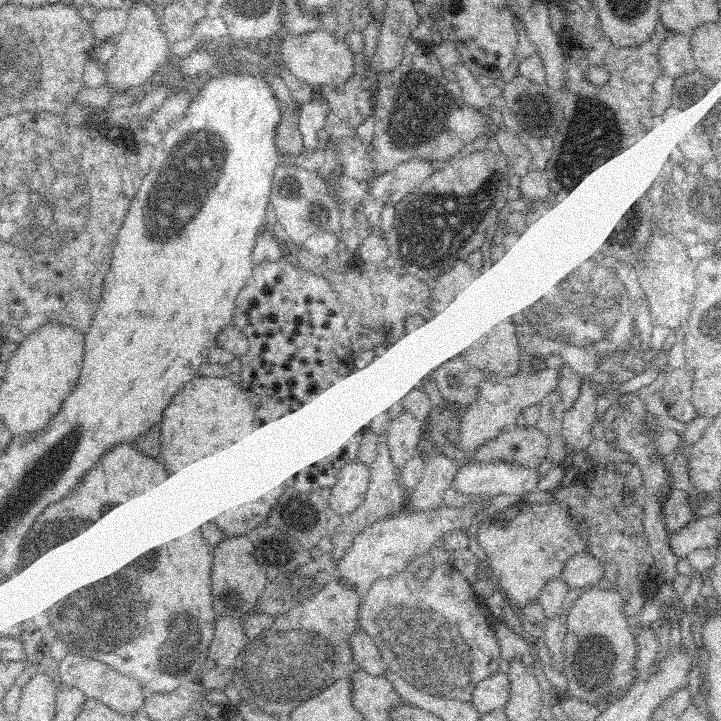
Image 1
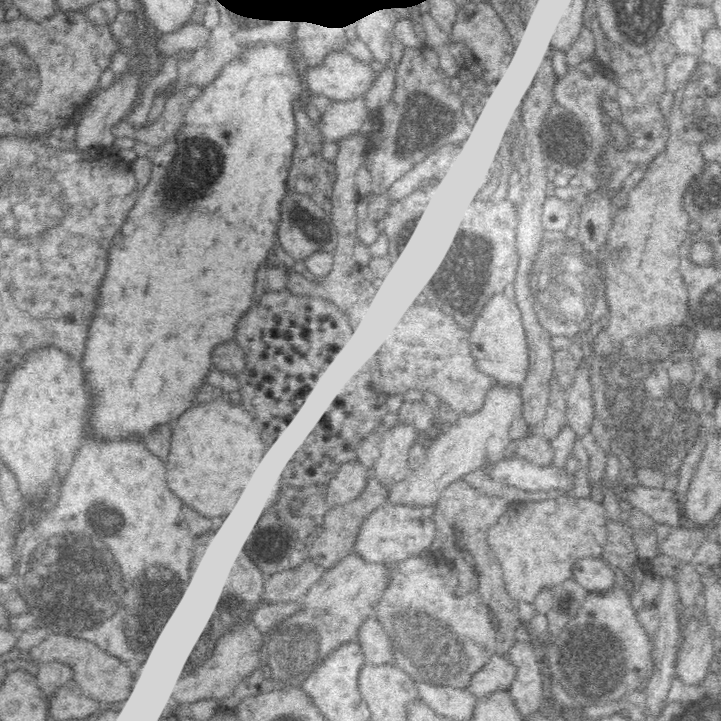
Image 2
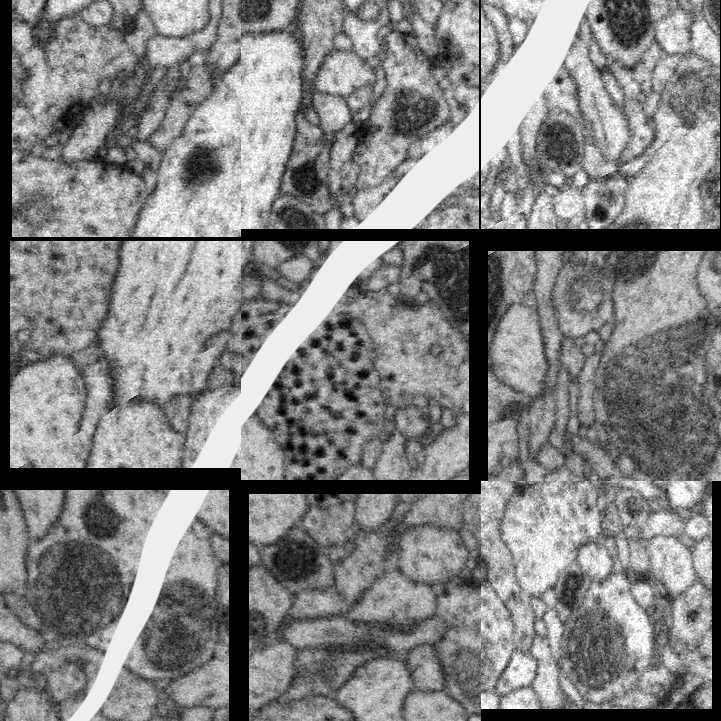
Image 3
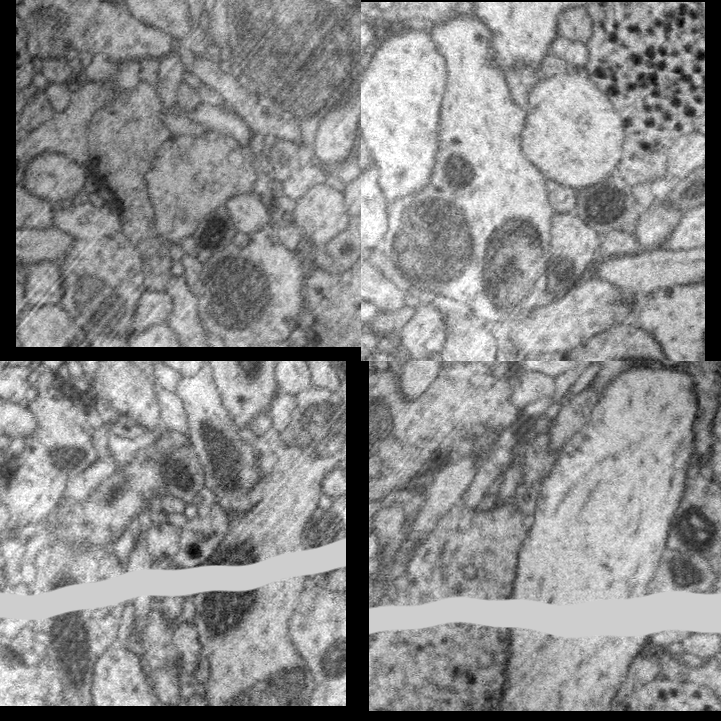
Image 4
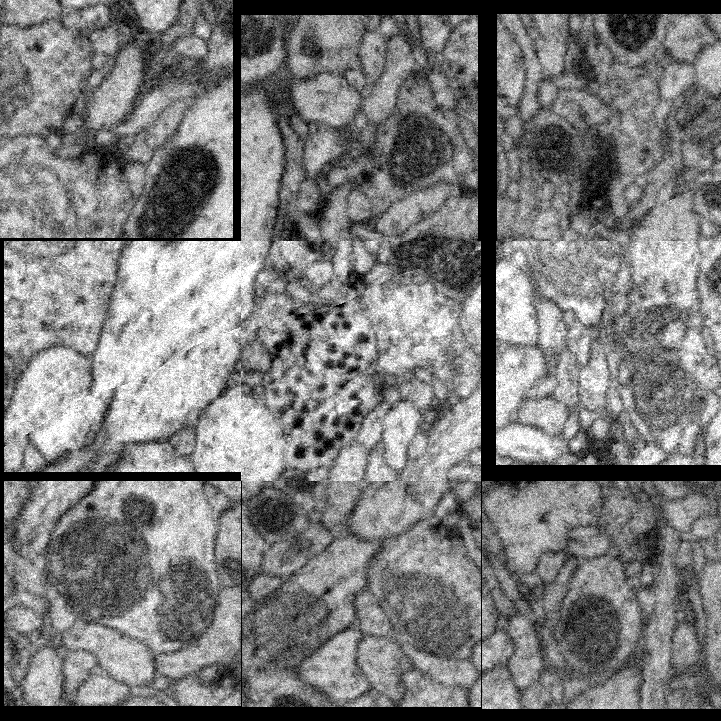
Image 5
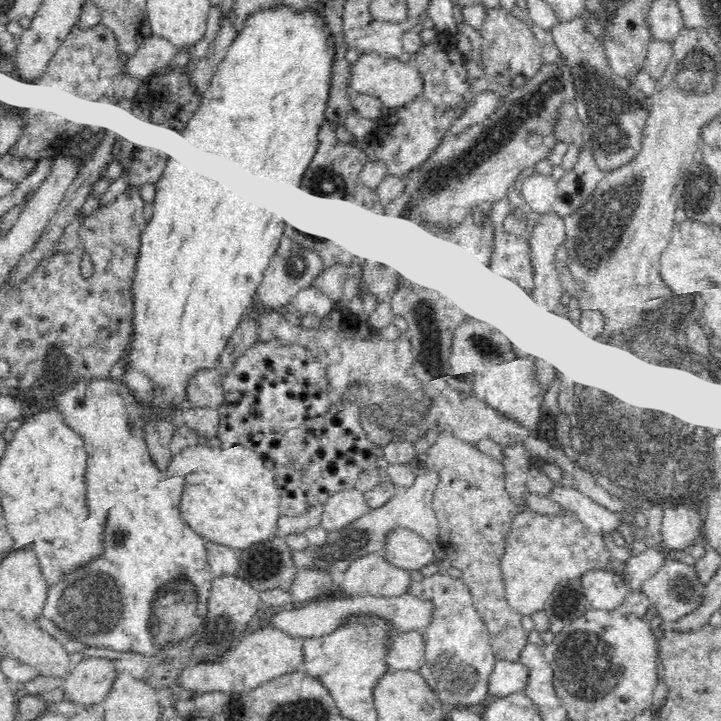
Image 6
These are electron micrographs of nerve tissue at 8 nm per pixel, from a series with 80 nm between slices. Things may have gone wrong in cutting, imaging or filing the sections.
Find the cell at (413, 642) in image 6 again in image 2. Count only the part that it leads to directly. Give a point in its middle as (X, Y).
(376, 648)

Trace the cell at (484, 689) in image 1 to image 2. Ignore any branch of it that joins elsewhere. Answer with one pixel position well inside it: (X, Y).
(496, 675)

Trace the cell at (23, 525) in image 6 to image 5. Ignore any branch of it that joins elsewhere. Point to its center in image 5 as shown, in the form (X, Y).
(53, 395)

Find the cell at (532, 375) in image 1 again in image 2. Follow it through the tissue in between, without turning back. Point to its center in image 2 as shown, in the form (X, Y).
(470, 444)

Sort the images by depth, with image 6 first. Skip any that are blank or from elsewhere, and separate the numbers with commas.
6, 4, 3, 2, 5, 1

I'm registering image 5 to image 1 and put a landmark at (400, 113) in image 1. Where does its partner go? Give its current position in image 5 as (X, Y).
(398, 150)

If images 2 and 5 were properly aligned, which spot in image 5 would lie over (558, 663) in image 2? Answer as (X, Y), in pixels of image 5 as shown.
(560, 637)

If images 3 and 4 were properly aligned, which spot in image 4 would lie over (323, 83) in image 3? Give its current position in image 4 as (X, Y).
(710, 430)

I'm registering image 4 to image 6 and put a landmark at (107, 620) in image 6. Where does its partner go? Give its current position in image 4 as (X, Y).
(448, 261)

